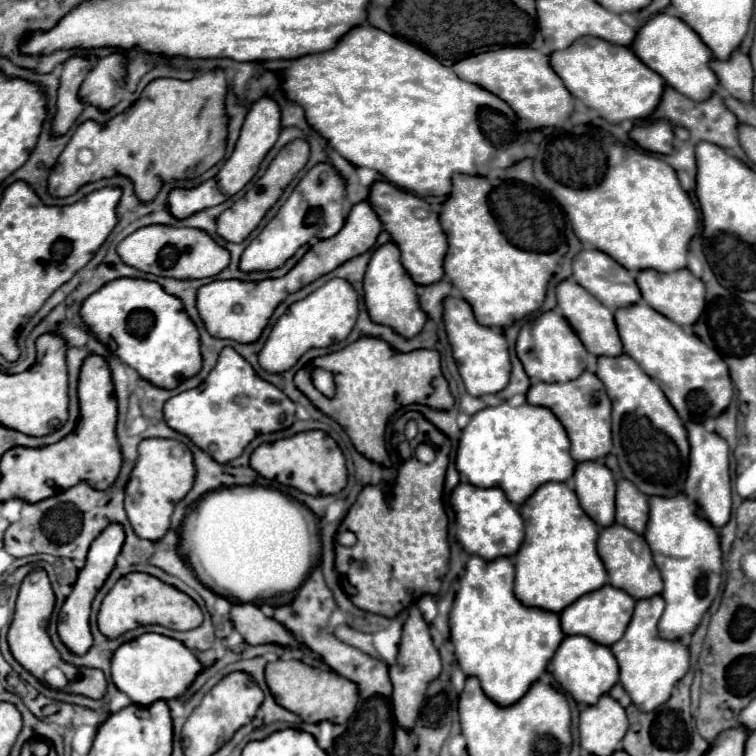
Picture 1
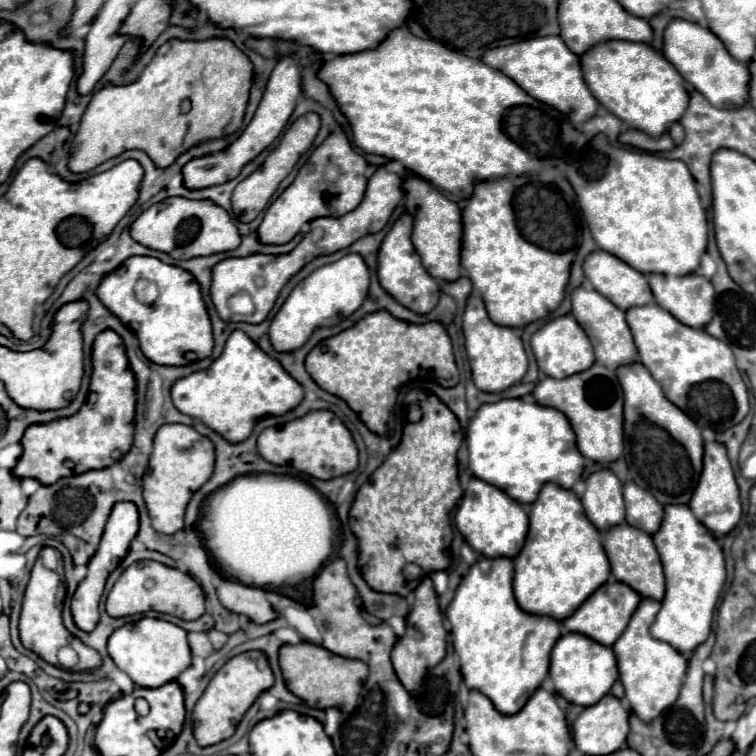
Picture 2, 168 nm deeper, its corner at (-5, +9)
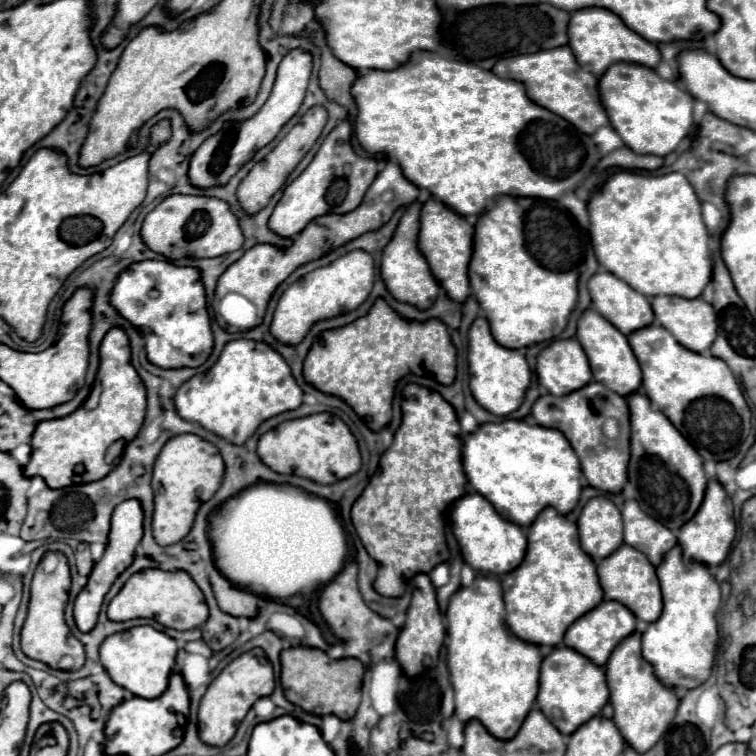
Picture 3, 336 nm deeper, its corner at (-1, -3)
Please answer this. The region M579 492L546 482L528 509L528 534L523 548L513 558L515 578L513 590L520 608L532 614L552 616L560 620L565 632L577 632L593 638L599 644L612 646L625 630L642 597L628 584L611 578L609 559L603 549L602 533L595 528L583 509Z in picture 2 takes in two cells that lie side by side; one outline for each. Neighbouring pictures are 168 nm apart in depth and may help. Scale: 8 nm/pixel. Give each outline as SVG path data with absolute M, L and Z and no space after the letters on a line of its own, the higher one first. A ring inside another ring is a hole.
M546 482L528 509L528 534L523 548L513 558L513 590L520 608L532 614L563 621L599 586L611 579L609 559L603 549L602 533L583 509L579 492Z
M611 578L608 582L599 586L593 594L589 595L587 600L573 614L566 616L561 621L561 625L565 632L585 634L585 636L593 638L599 644L610 647L625 630L629 619L640 604L640 600L642 600L640 594L637 591L633 591L633 588L628 584L623 584Z

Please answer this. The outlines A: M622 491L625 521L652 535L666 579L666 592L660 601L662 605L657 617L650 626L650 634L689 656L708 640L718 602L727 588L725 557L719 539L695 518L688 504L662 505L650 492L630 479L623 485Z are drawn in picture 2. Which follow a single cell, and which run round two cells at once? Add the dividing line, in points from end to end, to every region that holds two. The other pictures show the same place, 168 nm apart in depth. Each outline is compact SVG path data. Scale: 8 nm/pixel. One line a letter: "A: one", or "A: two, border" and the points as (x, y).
A: two, border (664, 505), (660, 524), (651, 534)

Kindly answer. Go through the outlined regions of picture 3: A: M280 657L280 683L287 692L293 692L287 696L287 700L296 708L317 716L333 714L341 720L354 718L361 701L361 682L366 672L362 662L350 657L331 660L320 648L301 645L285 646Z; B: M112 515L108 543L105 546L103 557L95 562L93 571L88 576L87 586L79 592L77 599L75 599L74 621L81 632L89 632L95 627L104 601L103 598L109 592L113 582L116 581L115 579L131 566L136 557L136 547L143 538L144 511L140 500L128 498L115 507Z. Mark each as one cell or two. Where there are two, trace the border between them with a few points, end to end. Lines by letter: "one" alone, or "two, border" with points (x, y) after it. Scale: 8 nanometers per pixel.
A: one
B: one

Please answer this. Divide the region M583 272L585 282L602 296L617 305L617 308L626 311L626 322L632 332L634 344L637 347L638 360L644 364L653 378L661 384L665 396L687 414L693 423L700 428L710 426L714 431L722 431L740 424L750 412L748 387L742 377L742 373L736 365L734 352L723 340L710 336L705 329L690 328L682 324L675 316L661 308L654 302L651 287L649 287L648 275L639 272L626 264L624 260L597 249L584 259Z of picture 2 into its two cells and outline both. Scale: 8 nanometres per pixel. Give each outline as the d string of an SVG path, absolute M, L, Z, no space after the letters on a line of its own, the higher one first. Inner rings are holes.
M597 249L588 254L582 268L586 284L600 292L602 296L612 301L621 310L627 311L631 307L643 306L654 301L651 287L649 287L648 275L632 268L624 260L605 252L605 250Z
M652 301L643 306L631 307L626 311L626 322L632 332L637 347L638 360L644 364L653 378L661 384L665 396L687 414L700 428L710 426L714 431L722 431L740 424L750 412L748 387L736 365L734 352L723 340L710 336L705 329L690 328L675 316Z

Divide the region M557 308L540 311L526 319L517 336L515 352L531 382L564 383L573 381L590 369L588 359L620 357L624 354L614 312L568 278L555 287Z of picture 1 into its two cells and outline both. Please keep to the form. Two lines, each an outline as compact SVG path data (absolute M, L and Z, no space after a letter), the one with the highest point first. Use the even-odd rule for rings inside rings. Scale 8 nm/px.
M568 278L558 284L555 287L555 295L557 297L557 310L565 317L565 321L568 321L572 330L576 332L577 337L580 338L592 359L620 357L624 354L614 312L608 309L608 306L600 303L596 297L588 293L587 289L583 289L583 286L578 285L574 278Z
M557 308L548 312L540 311L534 317L526 319L517 336L515 352L524 366L526 375L531 382L564 383L573 381L580 374L590 369L590 354L576 332L572 330L565 317Z

